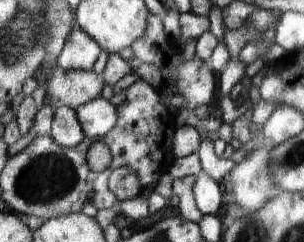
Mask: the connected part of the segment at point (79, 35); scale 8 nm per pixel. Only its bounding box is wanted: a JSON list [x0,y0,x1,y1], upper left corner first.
[57,24,100,70]

